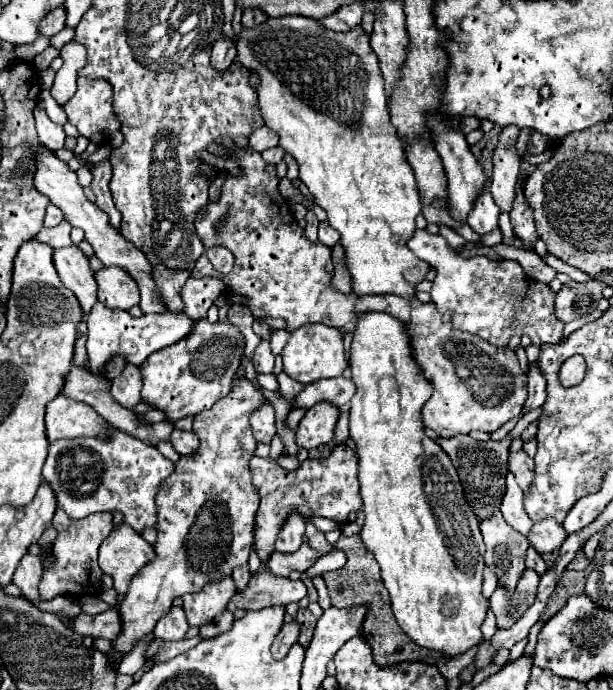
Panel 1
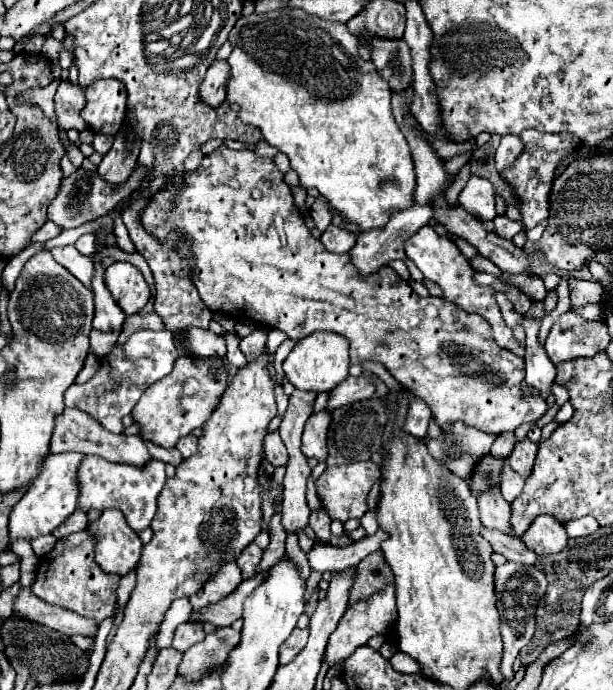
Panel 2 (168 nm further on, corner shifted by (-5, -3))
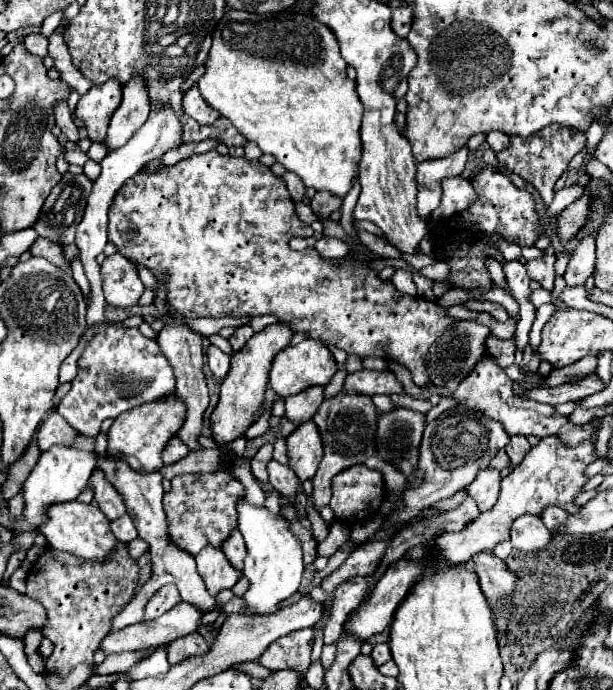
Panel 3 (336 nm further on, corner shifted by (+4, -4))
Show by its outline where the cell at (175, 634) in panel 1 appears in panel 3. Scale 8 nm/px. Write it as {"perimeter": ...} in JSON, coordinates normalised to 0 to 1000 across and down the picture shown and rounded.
{"perimeter":[[[310,917],[307,923],[294,923],[294,926],[277,932],[274,958],[281,964],[290,964],[294,958],[300,958],[307,952],[320,952],[320,949],[333,949],[333,946],[339,946],[339,935],[330,926],[330,920],[326,917]]]}

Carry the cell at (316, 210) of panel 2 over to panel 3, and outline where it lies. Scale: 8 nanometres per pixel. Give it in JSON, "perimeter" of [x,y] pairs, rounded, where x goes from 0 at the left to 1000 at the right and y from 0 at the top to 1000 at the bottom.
{"perimeter":[[[515,277],[506,300],[512,303],[512,309],[519,314],[535,314],[542,306],[548,306],[548,303],[558,300],[558,286],[542,286],[542,280]]]}

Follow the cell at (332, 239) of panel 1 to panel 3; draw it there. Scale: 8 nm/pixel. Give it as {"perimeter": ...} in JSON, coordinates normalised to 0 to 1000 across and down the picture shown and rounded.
{"perimeter":[[[525,343],[515,349],[515,364],[525,370],[525,372],[535,372],[535,375],[558,375],[561,370],[568,370],[568,355],[555,346],[545,346],[545,343]]]}

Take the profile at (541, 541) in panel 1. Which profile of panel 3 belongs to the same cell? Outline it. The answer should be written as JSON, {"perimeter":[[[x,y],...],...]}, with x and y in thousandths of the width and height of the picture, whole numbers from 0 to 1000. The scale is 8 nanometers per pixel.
{"perimeter":[[[852,746],[835,758],[835,790],[845,799],[878,799],[887,796],[900,781],[900,772],[891,767],[881,749]]]}

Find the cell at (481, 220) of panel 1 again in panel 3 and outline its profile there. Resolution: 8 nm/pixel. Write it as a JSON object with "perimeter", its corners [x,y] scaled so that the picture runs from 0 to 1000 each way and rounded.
{"perimeter":[[[734,257],[721,262],[721,291],[715,306],[708,306],[705,312],[715,317],[728,317],[737,314],[741,309],[763,303],[773,291],[777,291],[777,277],[770,265],[757,257]]]}

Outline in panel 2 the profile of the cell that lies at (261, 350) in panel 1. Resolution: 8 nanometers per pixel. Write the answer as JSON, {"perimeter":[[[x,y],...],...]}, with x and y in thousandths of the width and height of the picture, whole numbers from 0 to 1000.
{"perimeter":[[[419,475],[406,487],[393,490],[393,510],[403,522],[419,522],[426,513],[432,513],[432,496],[436,496],[436,478]]]}

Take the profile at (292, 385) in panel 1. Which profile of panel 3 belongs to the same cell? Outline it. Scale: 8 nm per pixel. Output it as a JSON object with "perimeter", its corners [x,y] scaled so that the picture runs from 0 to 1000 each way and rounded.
{"perimeter":[[[529,561],[496,564],[496,570],[483,570],[483,575],[467,578],[467,607],[493,613],[496,607],[509,607],[515,593],[529,581]]]}

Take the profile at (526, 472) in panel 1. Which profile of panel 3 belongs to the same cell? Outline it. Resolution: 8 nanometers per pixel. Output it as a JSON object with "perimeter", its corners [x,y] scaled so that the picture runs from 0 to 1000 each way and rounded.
{"perimeter":[[[852,630],[835,633],[832,642],[829,642],[829,648],[825,648],[825,657],[829,657],[829,662],[835,665],[835,674],[848,674],[852,665],[855,665],[855,659],[858,659],[861,654],[865,654],[865,642],[861,642],[861,636],[852,633]]]}

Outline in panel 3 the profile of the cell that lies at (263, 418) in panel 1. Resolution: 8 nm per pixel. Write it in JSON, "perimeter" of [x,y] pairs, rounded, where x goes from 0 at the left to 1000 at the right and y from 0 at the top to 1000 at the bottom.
{"perimeter":[[[454,668],[437,671],[437,688],[440,688],[440,703],[457,717],[470,720],[476,732],[483,732],[483,720],[489,714],[489,697],[483,694],[483,688],[467,674],[457,674]]]}

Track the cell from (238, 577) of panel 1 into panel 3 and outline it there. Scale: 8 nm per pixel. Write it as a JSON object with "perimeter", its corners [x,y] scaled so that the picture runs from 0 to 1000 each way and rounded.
{"perimeter":[[[382,767],[378,772],[375,772],[375,778],[372,778],[372,784],[365,784],[365,790],[362,790],[362,799],[365,799],[365,804],[372,807],[372,813],[388,825],[388,828],[395,828],[395,822],[398,822],[398,807],[401,807],[401,790],[398,790],[398,778],[392,778],[392,770],[388,767]]]}

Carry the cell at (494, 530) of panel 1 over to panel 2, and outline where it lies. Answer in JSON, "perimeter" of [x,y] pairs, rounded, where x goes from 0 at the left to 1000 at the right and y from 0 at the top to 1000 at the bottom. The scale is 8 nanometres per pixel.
{"perimeter":[[[798,710],[781,719],[781,745],[785,745],[788,762],[850,783],[850,777],[843,777],[837,771],[837,762],[830,759],[830,742],[834,742],[834,733],[824,728],[814,710]]]}

